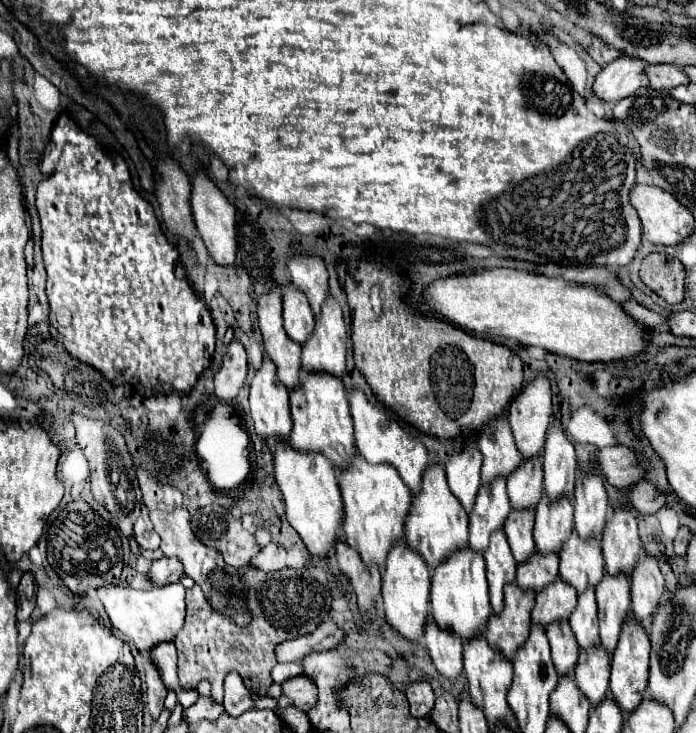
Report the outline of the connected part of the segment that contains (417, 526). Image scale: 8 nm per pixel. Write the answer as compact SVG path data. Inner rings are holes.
M433 463L425 469L421 491L413 495L411 509L405 517L403 529L405 529L405 539L409 541L409 545L413 545L425 557L425 563L431 567L441 563L455 549L465 547L469 543L469 517L461 501L449 489L443 465Z

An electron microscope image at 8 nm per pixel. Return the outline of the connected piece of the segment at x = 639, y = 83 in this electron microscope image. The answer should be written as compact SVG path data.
M619 57L605 65L595 79L593 91L599 99L615 103L647 85L647 63L637 57Z

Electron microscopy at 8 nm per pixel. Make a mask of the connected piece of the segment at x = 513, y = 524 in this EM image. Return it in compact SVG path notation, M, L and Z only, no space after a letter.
M511 509L509 517L505 519L503 531L509 539L509 545L517 563L525 561L535 551L533 509Z

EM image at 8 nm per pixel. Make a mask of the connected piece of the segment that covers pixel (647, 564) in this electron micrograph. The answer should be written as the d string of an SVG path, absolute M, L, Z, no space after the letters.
M643 555L633 567L631 577L631 611L637 621L649 629L653 609L657 609L663 597L663 575L659 561L653 555Z

